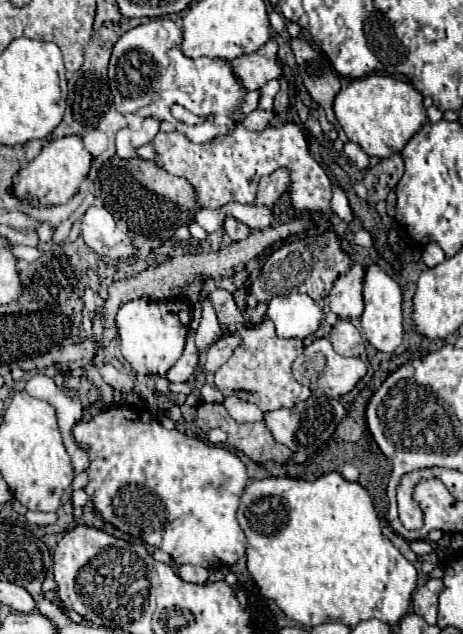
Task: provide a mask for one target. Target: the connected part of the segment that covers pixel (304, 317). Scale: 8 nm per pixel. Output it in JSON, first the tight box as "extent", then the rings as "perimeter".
{"extent":[267,293,321,339],"perimeter":[[[303,293],[273,297],[267,307],[267,317],[275,323],[275,333],[283,339],[305,339],[319,329],[321,309]]]}

